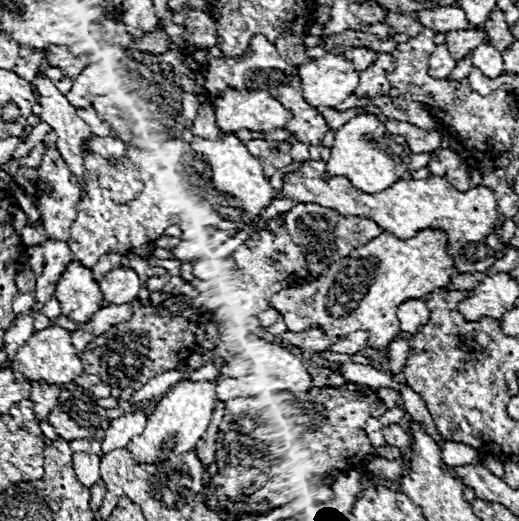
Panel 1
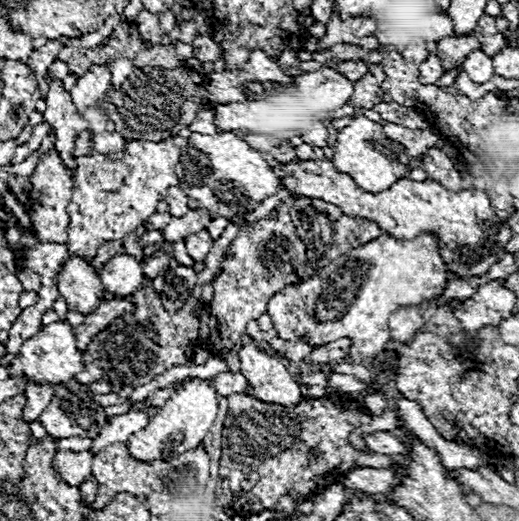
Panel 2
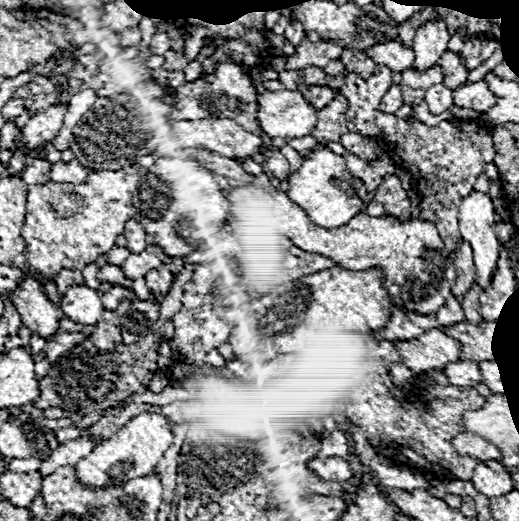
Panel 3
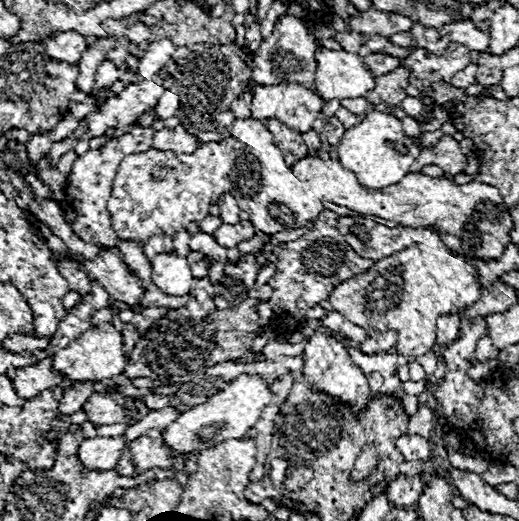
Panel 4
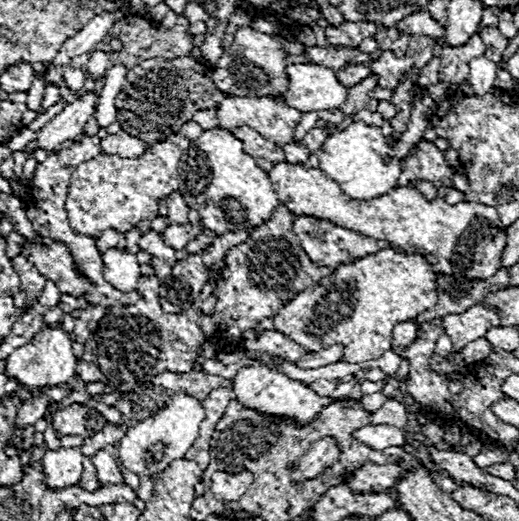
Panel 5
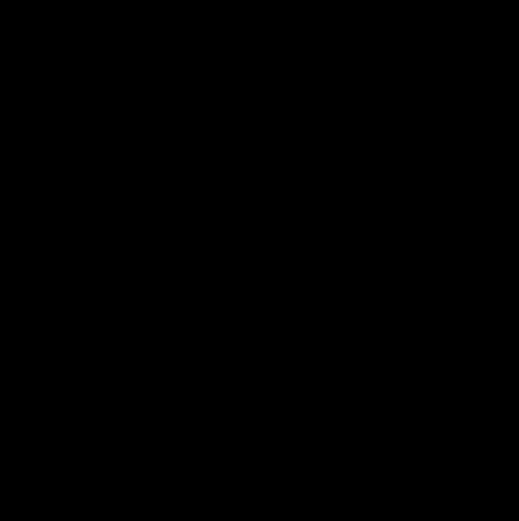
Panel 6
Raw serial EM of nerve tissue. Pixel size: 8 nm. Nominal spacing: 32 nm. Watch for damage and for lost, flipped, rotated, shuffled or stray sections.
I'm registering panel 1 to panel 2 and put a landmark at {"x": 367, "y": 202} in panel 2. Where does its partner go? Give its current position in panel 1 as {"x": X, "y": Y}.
{"x": 364, "y": 203}

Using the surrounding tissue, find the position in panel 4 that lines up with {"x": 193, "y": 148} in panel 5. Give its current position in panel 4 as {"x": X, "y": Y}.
{"x": 247, "y": 153}

